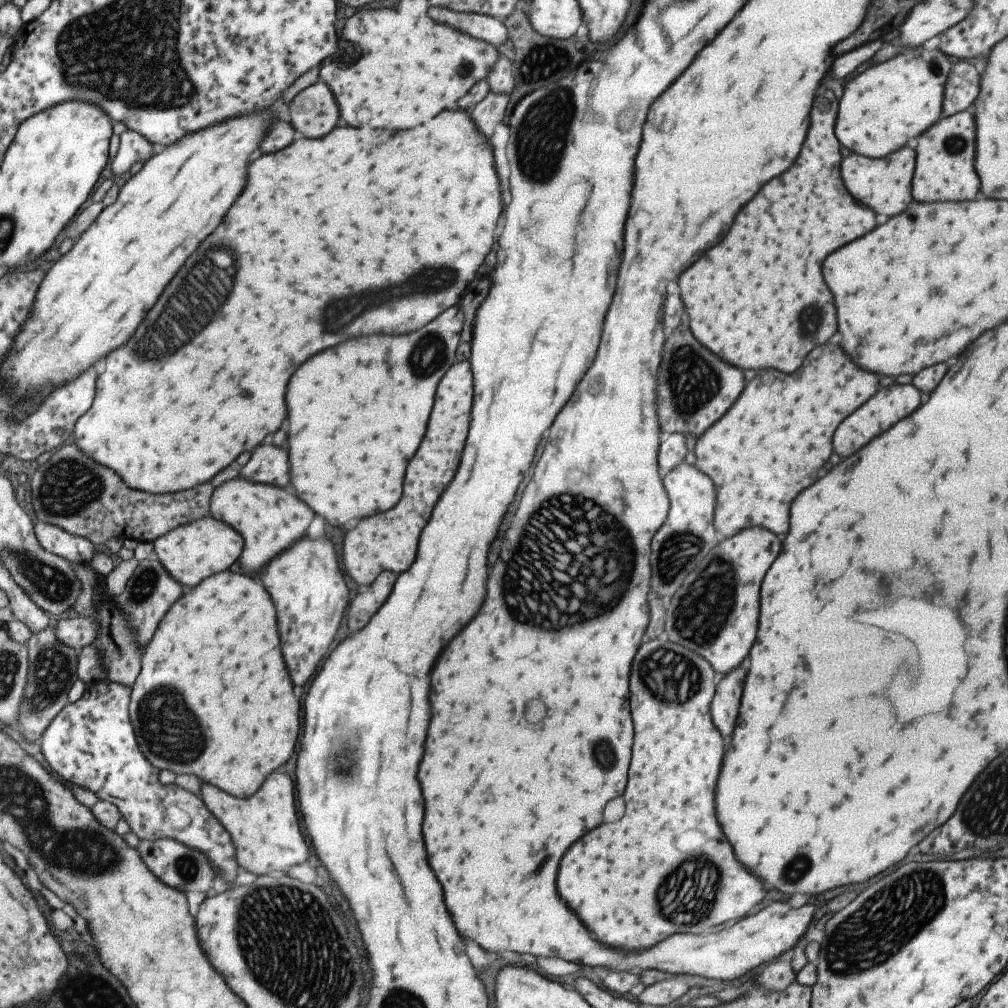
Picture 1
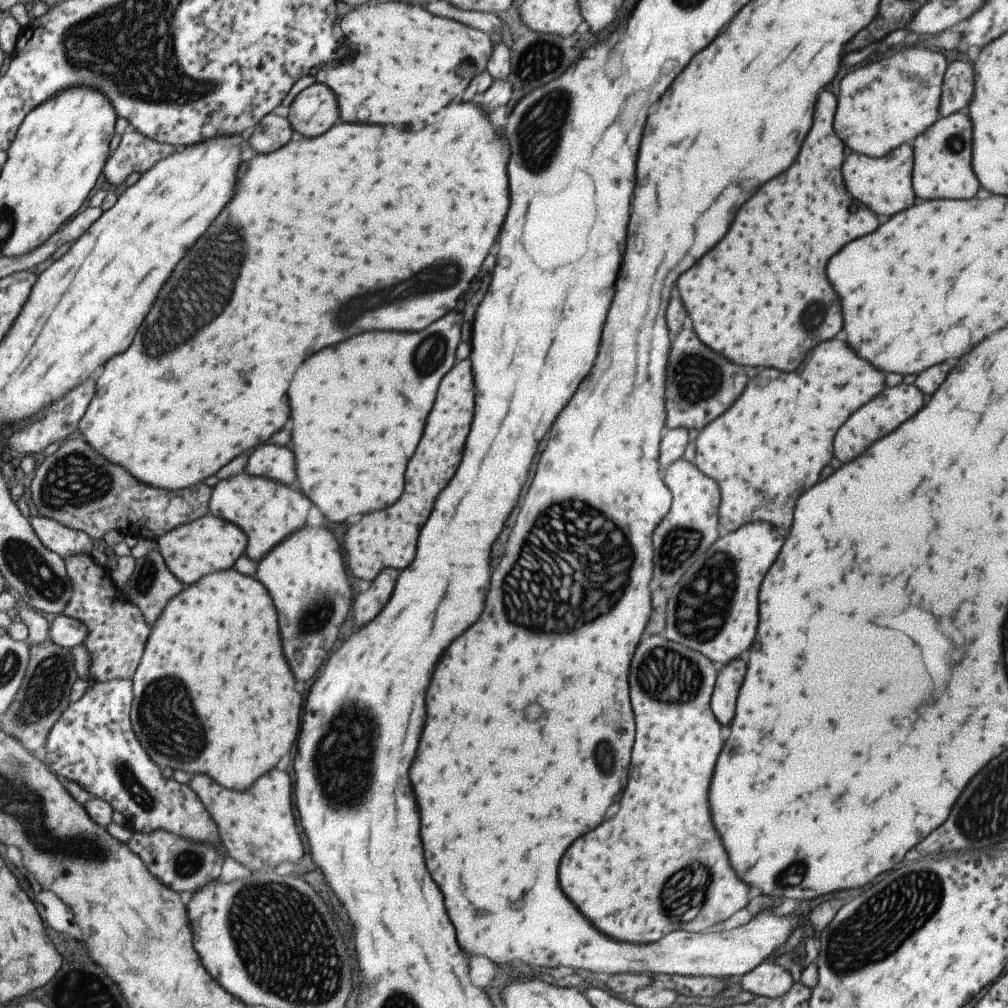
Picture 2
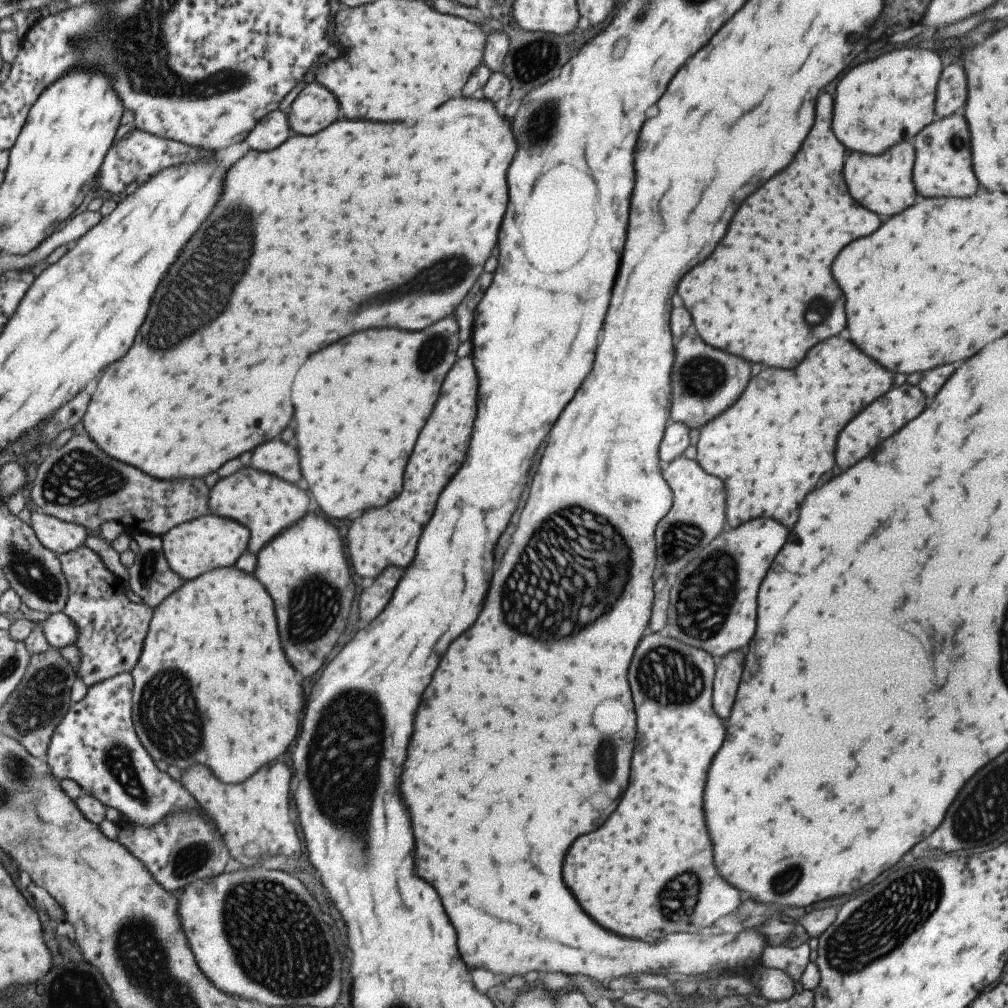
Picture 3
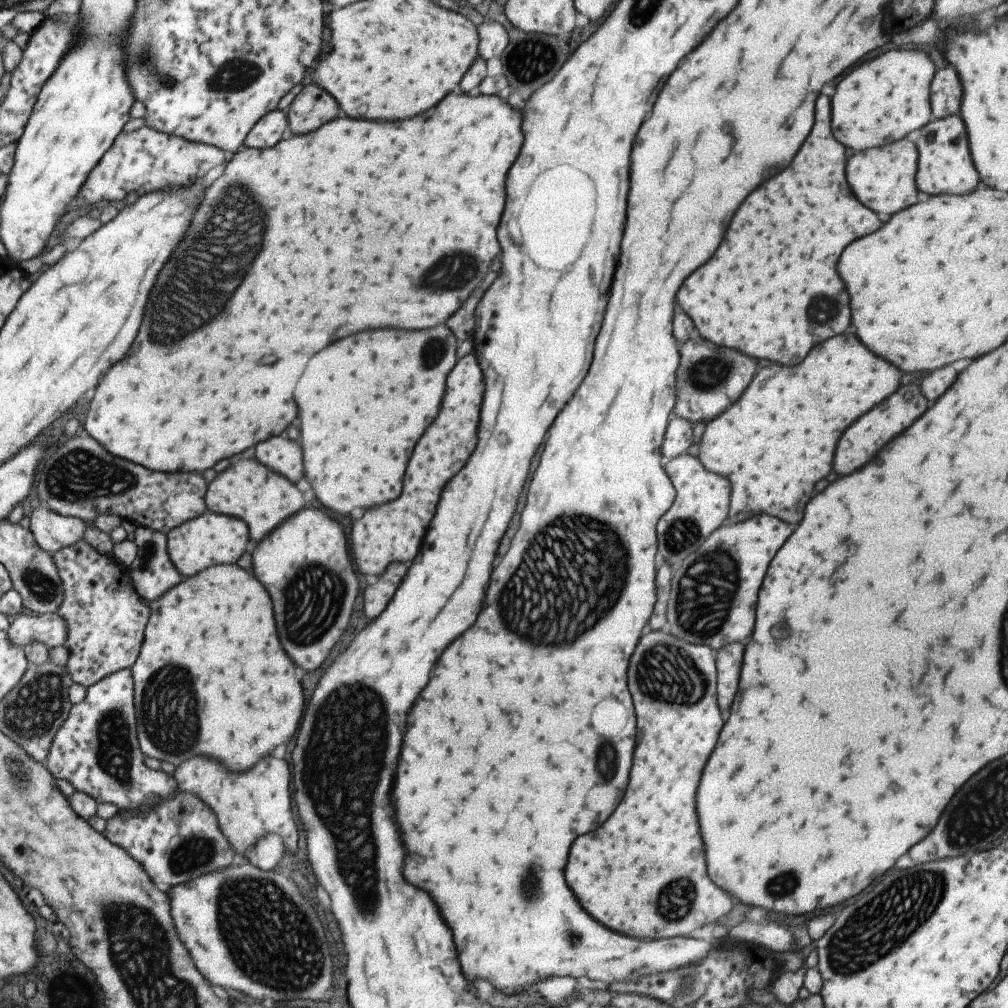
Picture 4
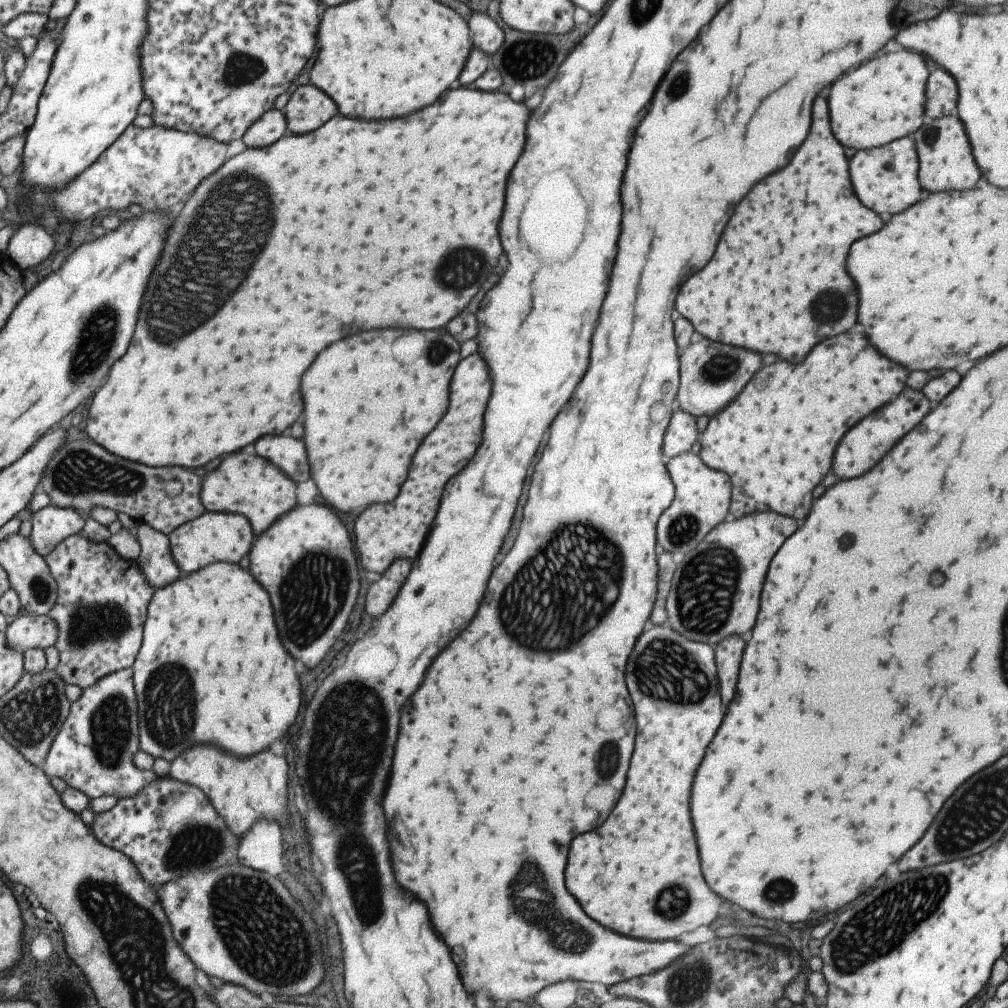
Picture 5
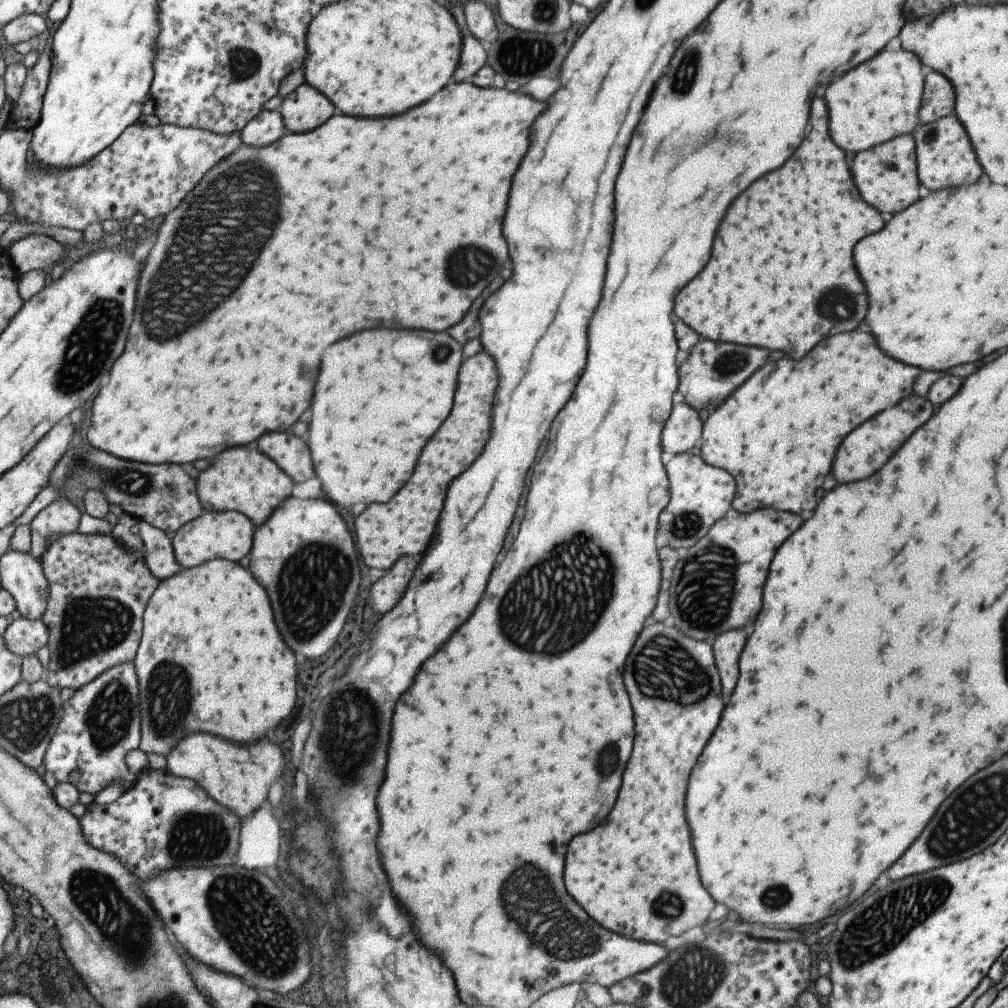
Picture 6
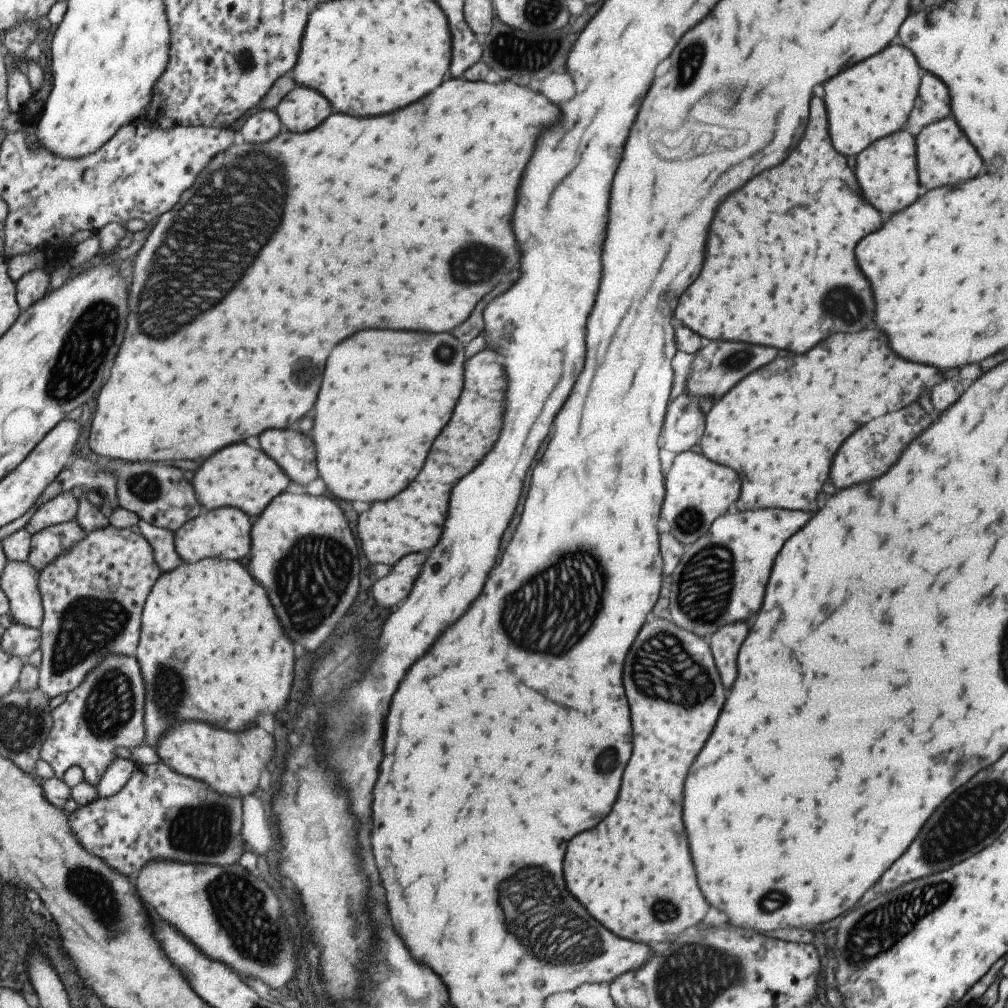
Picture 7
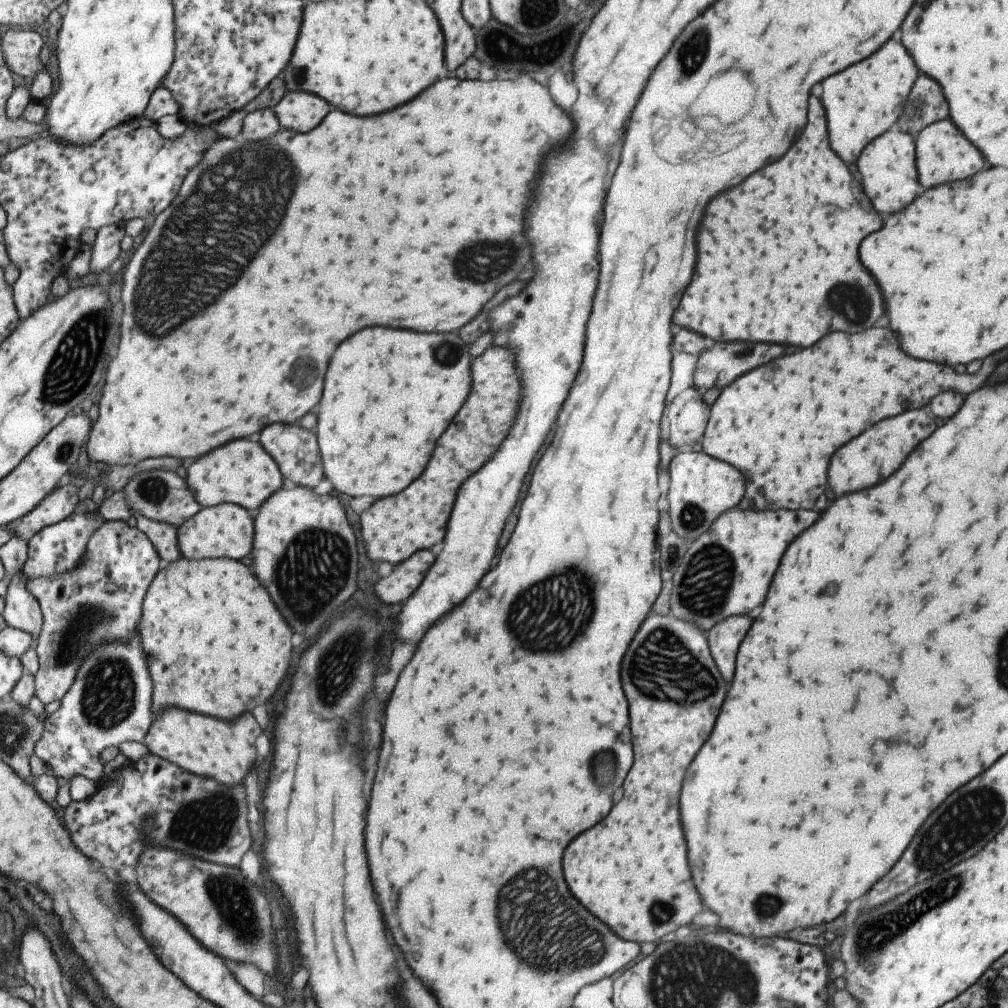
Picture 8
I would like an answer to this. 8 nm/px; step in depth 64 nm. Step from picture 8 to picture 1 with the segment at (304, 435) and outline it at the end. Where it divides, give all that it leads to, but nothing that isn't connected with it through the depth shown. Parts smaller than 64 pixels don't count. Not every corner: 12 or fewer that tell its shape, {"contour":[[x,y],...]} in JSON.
{"contour":[[257,446],[241,476],[287,486],[287,452]]}

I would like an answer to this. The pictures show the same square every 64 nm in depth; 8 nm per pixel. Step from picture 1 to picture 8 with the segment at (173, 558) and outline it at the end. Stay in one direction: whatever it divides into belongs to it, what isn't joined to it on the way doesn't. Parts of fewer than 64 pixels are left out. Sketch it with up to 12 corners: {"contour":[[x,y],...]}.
{"contour":[[223,503],[176,529],[180,556],[241,560],[253,515]]}

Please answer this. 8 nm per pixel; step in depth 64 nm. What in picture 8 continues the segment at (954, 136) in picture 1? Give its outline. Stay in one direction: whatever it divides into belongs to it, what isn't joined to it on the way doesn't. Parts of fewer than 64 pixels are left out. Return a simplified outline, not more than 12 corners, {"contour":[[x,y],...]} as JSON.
{"contour":[[951,120],[914,139],[923,188],[973,176],[985,164]]}

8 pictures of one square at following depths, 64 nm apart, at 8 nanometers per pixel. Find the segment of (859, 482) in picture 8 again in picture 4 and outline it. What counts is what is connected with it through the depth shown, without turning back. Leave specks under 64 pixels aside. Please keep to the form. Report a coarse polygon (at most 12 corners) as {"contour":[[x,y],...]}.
{"contour":[[913,384],[871,408],[841,434],[833,470],[867,464],[925,410]]}

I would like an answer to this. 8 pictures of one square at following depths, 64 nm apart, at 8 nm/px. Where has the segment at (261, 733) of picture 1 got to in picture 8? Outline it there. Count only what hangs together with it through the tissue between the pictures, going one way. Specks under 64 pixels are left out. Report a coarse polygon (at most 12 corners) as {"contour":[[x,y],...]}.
{"contour":[[241,562],[161,568],[138,633],[167,708],[273,696],[291,630]]}

